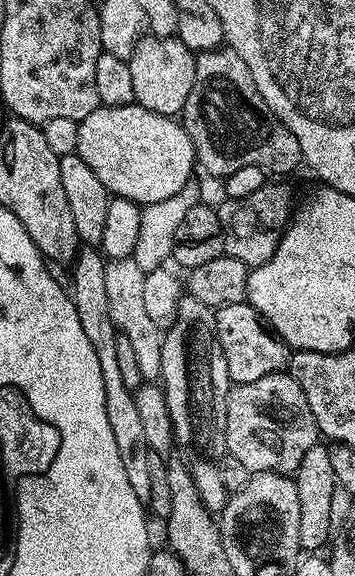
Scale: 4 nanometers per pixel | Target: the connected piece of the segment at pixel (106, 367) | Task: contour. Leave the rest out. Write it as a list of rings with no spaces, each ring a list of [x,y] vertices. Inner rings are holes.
[[[84,247],[78,251],[73,261],[73,286],[71,297],[79,313],[79,320],[83,332],[91,341],[91,346],[99,359],[100,371],[103,375],[104,399],[107,403],[107,416],[111,423],[111,430],[115,433],[115,440],[119,447],[120,460],[126,469],[127,480],[131,483],[136,496],[142,504],[149,503],[153,494],[153,480],[151,478],[151,464],[149,449],[143,434],[143,425],[137,410],[136,402],[130,385],[127,386],[125,376],[119,360],[119,344],[121,345],[117,327],[111,320],[110,305],[107,295],[106,259],[94,247]]]

